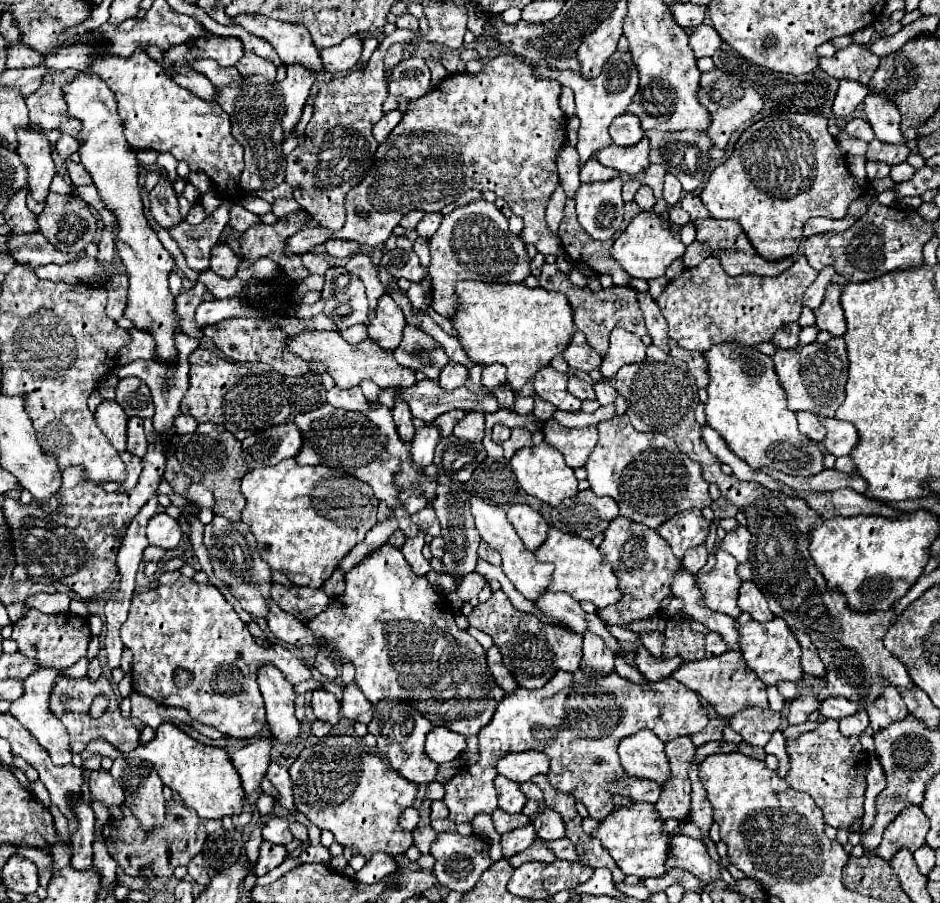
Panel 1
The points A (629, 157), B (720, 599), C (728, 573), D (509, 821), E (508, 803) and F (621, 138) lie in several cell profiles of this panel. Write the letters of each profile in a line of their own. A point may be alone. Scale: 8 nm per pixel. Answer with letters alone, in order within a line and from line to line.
A
B C
D
E
F

